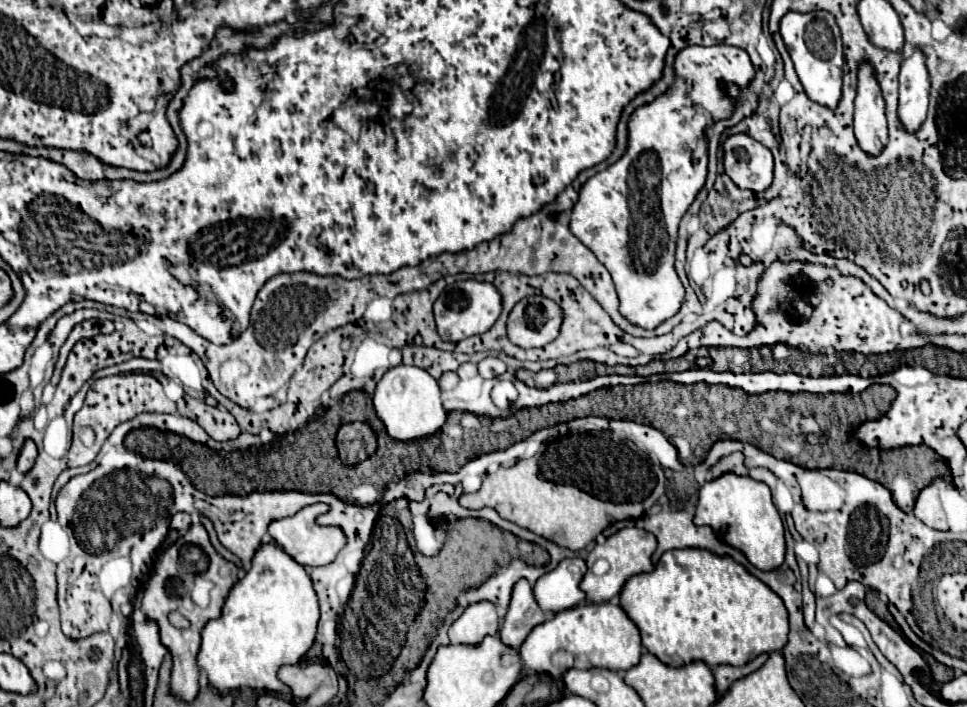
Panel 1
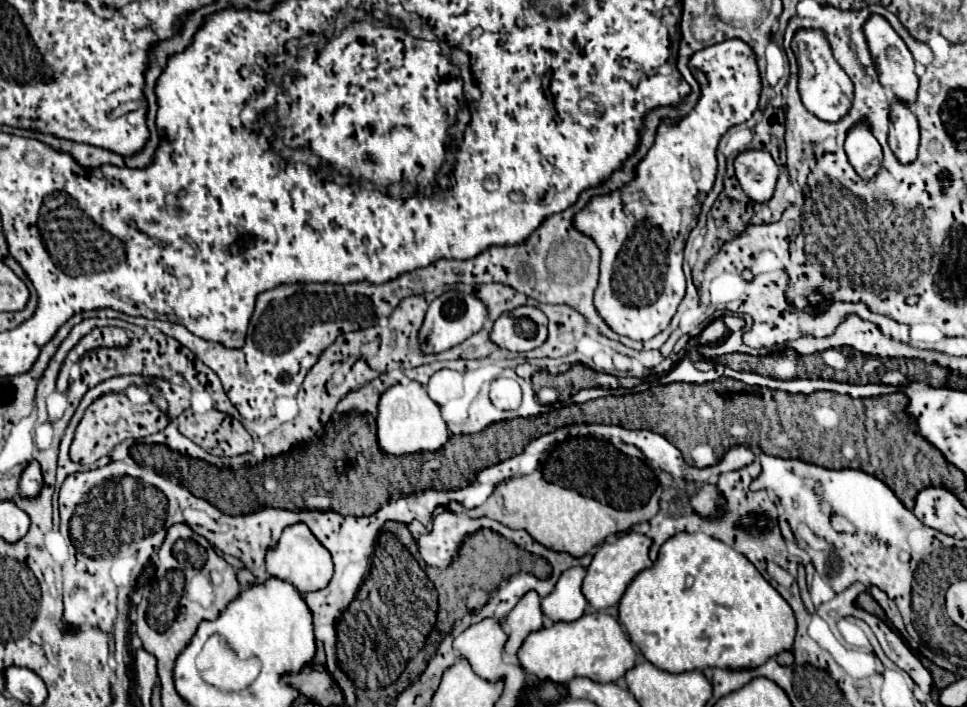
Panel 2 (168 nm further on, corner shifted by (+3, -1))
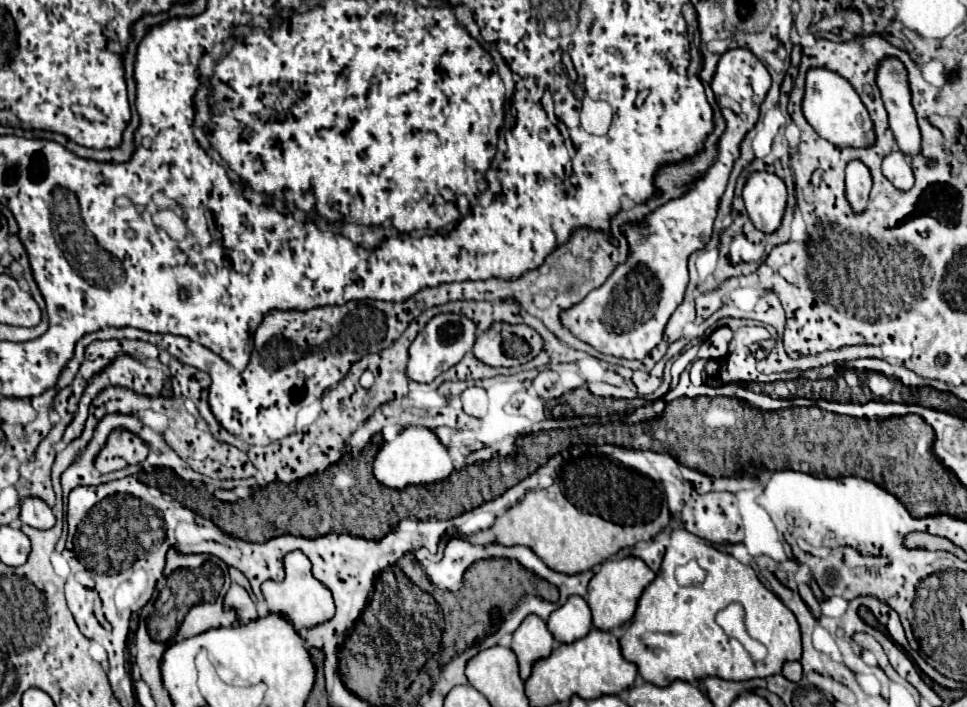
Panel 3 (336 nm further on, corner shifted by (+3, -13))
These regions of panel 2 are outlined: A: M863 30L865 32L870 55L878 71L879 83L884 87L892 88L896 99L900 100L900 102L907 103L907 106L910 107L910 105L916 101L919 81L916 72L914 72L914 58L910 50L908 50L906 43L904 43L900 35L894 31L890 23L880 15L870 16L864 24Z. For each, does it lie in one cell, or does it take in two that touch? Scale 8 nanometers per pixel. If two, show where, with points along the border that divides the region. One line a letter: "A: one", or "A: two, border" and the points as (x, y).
A: one

